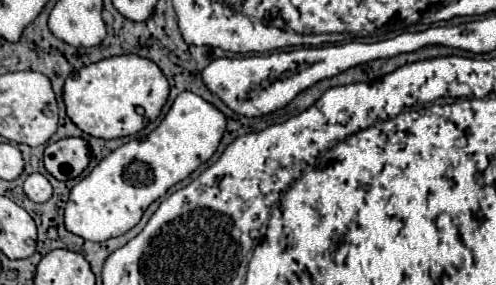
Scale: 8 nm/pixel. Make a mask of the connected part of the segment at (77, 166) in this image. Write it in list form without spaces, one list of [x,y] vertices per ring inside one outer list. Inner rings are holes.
[[[63,138],[47,146],[45,168],[57,180],[77,178],[89,164],[89,148],[83,138]]]

